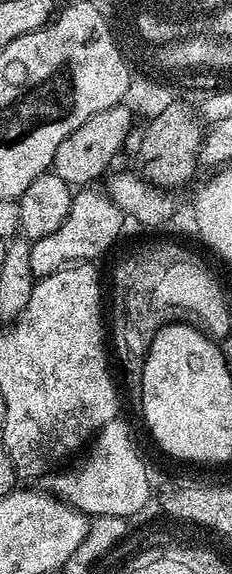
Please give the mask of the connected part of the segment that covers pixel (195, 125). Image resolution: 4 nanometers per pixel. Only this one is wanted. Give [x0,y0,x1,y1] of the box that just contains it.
[135,103,203,191]

